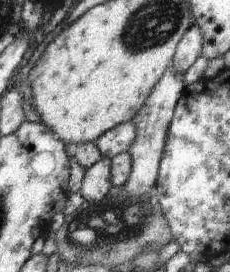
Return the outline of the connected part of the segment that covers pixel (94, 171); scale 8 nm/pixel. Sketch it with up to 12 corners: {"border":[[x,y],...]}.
{"border":[[103,157],[86,169],[80,196],[98,201],[109,195],[112,162]]}

